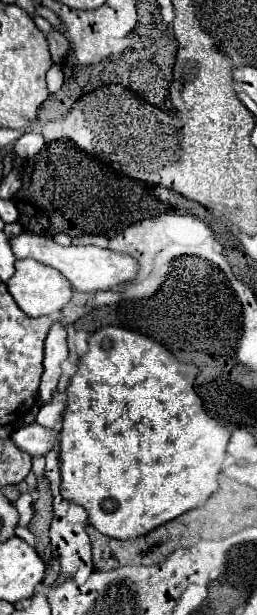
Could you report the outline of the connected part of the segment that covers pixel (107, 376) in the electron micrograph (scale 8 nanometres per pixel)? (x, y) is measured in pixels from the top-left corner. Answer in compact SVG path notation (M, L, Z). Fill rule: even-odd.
M104 326L88 338L88 350L78 360L78 372L72 376L72 380L66 388L68 402L66 402L66 410L64 410L64 426L60 432L60 462L62 462L60 472L62 472L62 496L68 502L80 504L88 512L90 524L96 530L100 530L102 534L106 534L110 538L118 538L118 540L140 538L140 536L152 532L154 528L182 516L184 512L202 506L218 490L218 474L220 474L222 462L226 458L226 444L230 440L230 430L226 426L218 424L214 418L210 418L204 412L202 400L194 392L196 372L198 372L196 366L178 362L160 342L156 342L140 332L134 332L134 330L126 330L120 326Z

